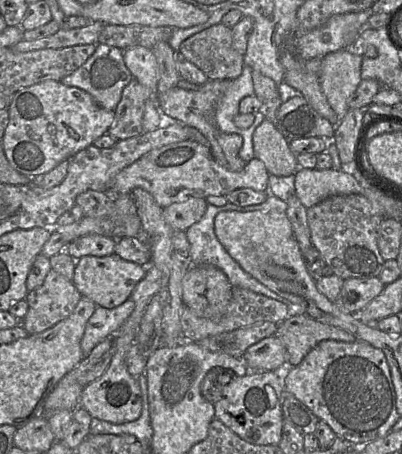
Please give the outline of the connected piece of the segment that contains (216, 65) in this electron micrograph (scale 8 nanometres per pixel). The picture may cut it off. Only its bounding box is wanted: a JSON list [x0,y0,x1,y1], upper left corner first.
[177,23,244,80]

